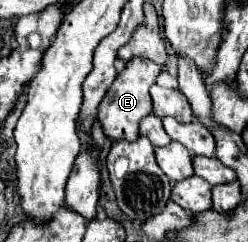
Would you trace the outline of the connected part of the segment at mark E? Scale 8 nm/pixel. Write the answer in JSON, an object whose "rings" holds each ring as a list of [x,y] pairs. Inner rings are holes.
{"rings":[[[133,57],[125,69],[117,75],[117,81],[113,81],[113,85],[109,87],[109,91],[105,93],[101,105],[99,105],[99,113],[97,113],[97,121],[103,129],[103,133],[111,139],[111,141],[119,141],[119,139],[127,139],[127,141],[135,141],[139,137],[139,121],[151,113],[151,95],[149,95],[149,87],[155,83],[157,75],[161,73],[161,67],[157,67],[153,61],[145,59],[145,57]]]}

